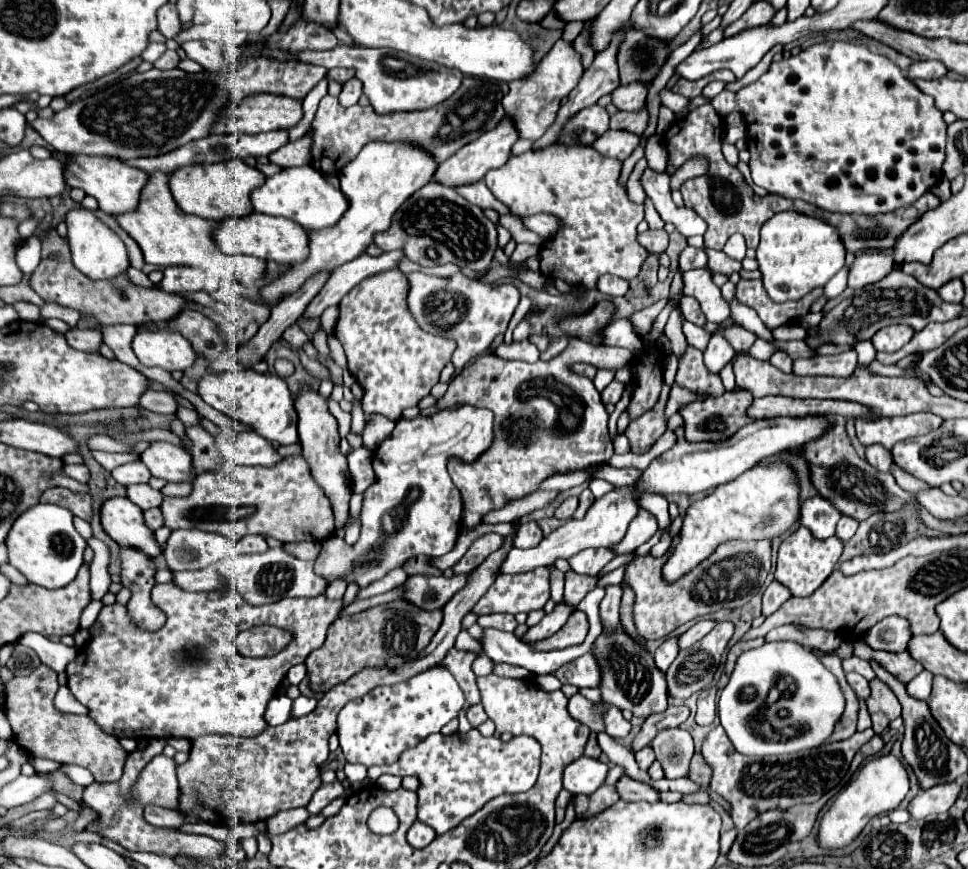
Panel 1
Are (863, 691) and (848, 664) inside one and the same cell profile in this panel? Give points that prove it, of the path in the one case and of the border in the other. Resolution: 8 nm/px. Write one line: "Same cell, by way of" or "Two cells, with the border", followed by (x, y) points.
Two cells, with the border (846, 674), (849, 674), (850, 672), (857, 672), (861, 675), (864, 675), (868, 680), (870, 680)

